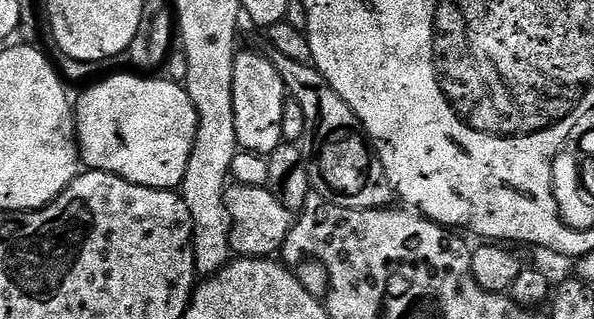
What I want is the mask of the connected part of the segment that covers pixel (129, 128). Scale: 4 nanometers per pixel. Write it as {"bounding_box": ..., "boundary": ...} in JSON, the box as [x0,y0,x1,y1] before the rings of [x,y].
{"bounding_box":[73,71,198,190],"boundary":[[[125,71],[126,73],[114,73],[111,77],[106,77],[103,81],[95,83],[91,89],[83,91],[79,97],[76,97],[76,104],[73,106],[74,131],[78,142],[78,151],[80,161],[87,170],[97,171],[99,173],[111,173],[128,183],[136,183],[140,187],[149,189],[168,189],[177,190],[184,179],[184,171],[188,171],[188,159],[192,155],[192,147],[196,143],[196,131],[198,130],[198,116],[196,107],[188,95],[185,84],[174,81],[161,81],[158,75],[139,75],[134,71]]]}

